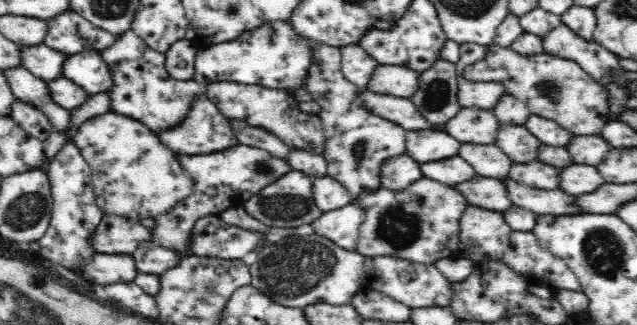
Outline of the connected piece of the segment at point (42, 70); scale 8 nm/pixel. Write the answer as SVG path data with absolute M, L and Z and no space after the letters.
M45 44L21 48L21 66L37 78L50 82L63 77L63 65L68 60L67 54L52 50Z

